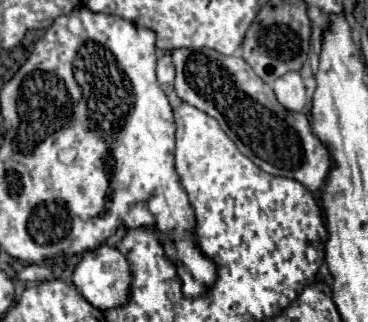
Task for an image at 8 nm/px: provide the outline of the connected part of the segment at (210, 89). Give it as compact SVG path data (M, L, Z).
M210 48L172 52L176 66L176 94L194 108L216 118L224 134L268 174L298 180L308 190L318 190L332 166L328 150L312 134L310 122L300 112L288 112L278 104L272 86L262 82L256 72L238 56L224 56Z

